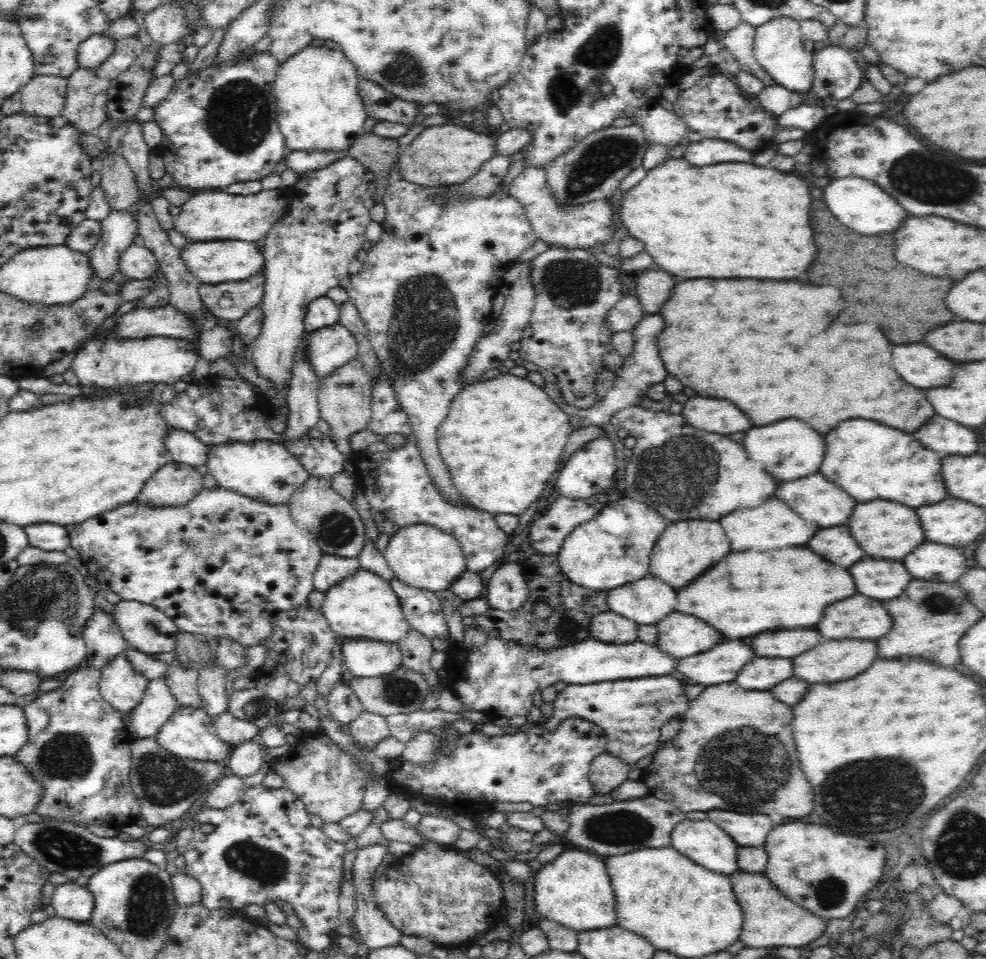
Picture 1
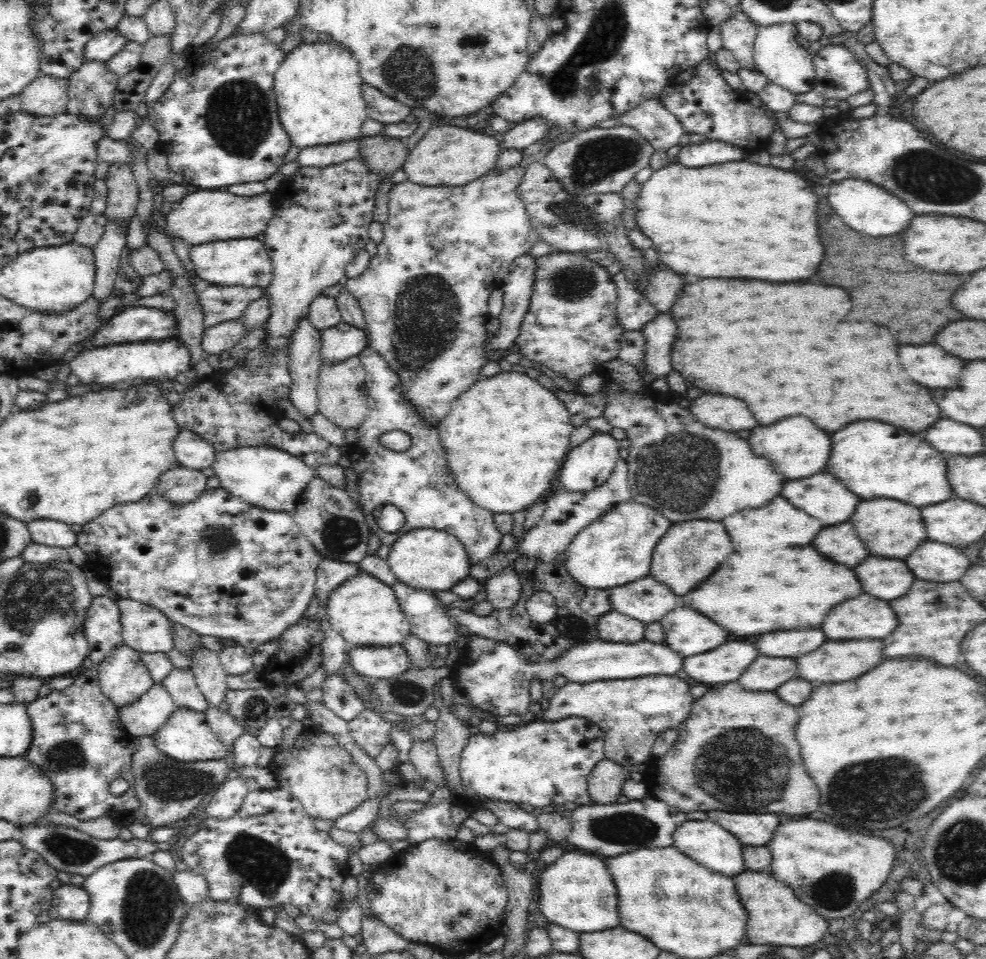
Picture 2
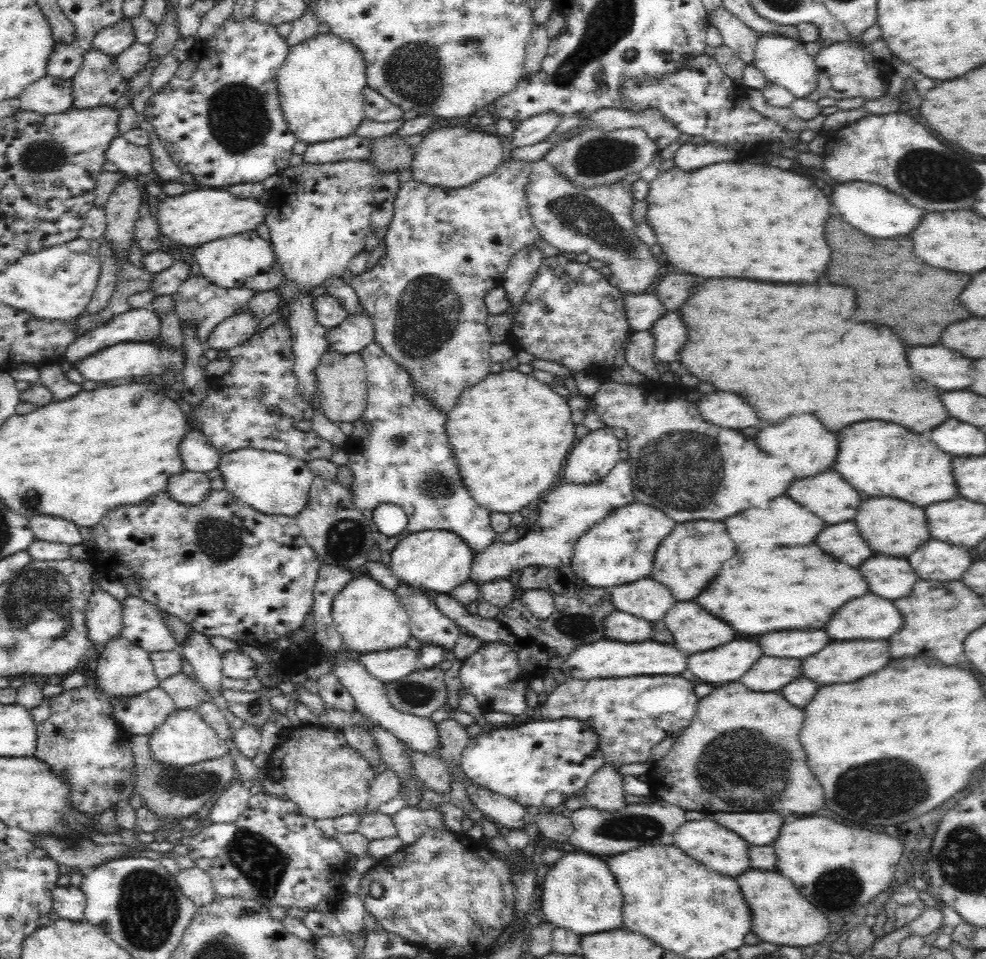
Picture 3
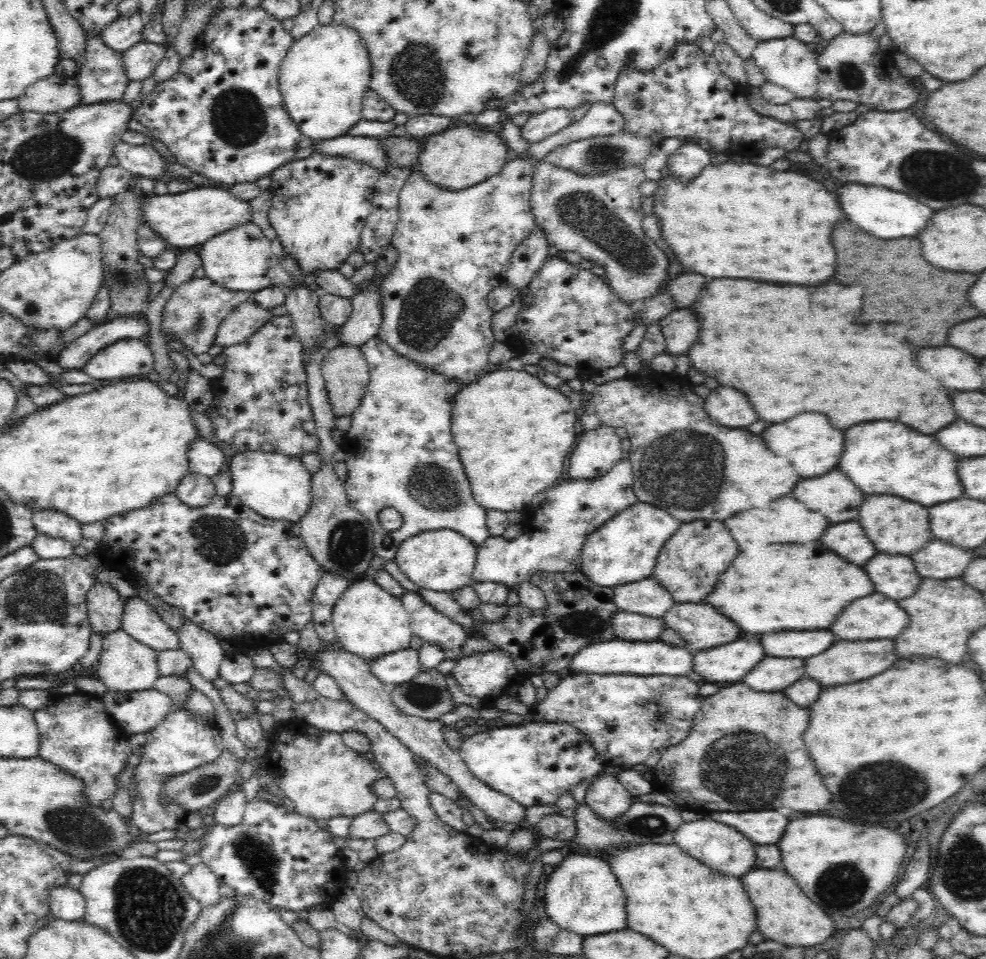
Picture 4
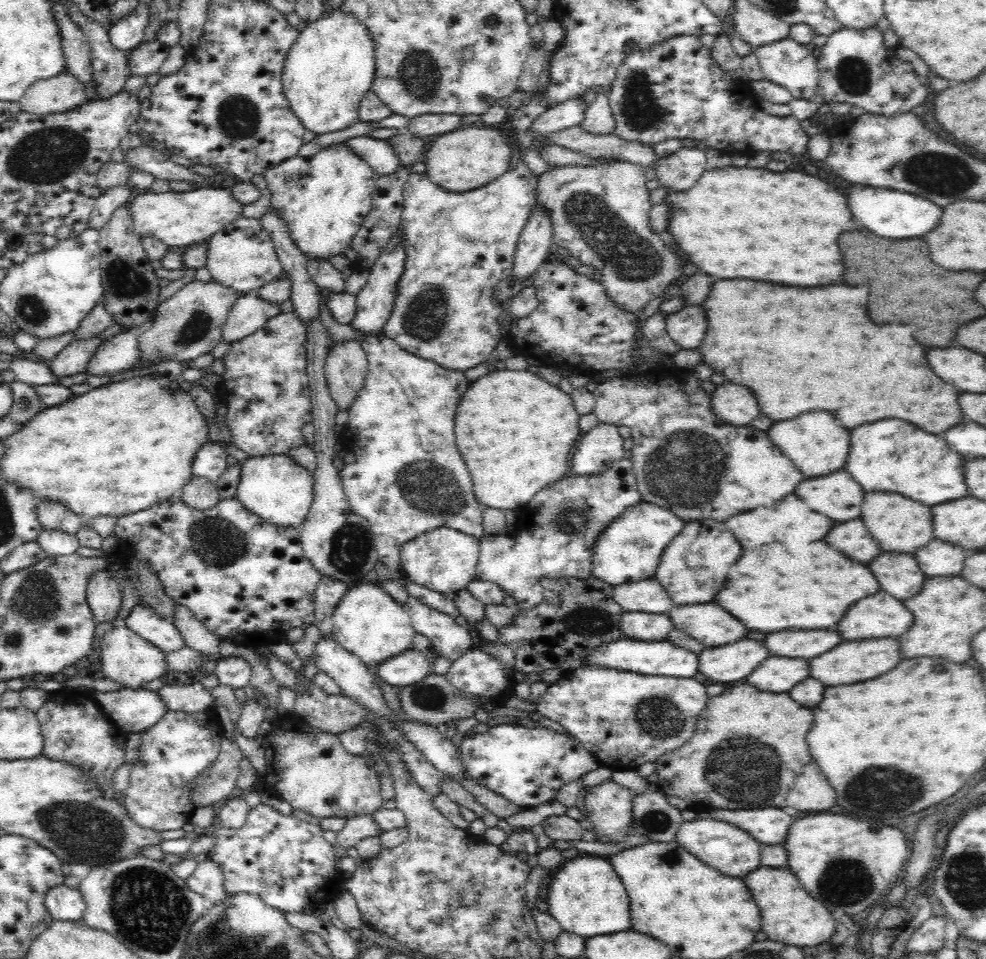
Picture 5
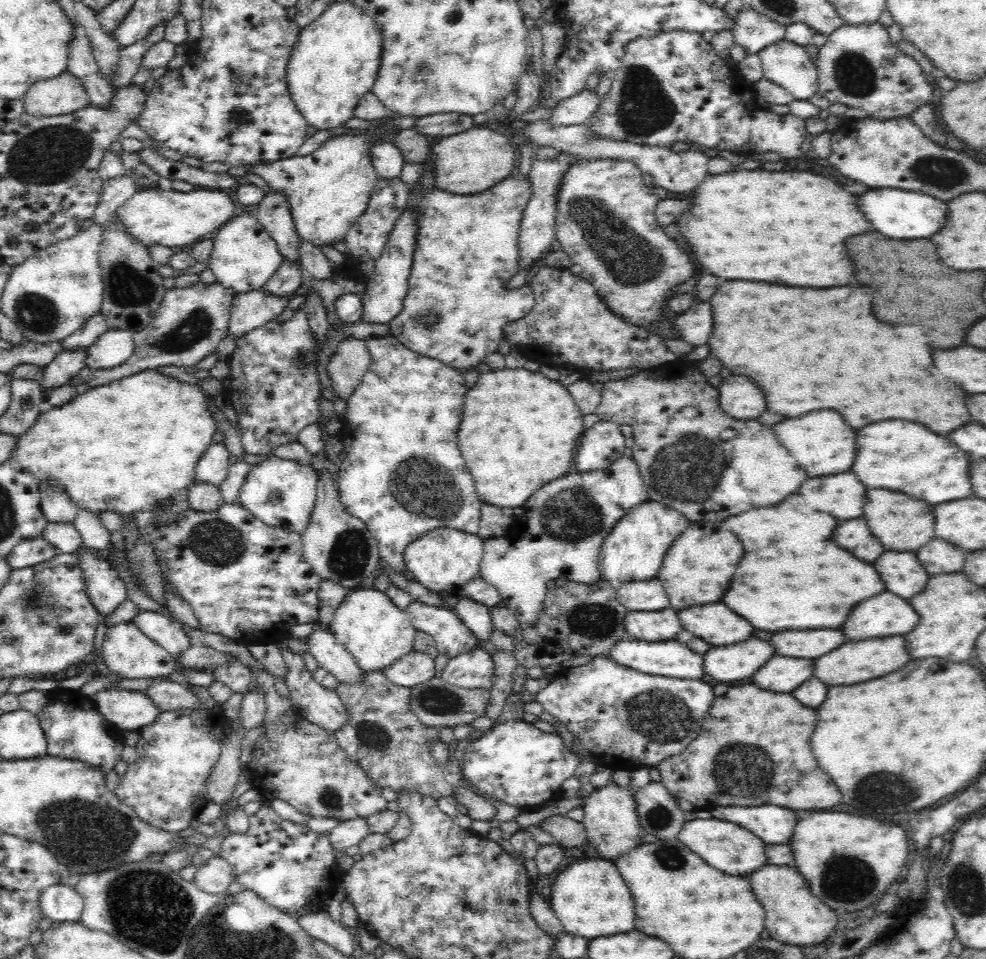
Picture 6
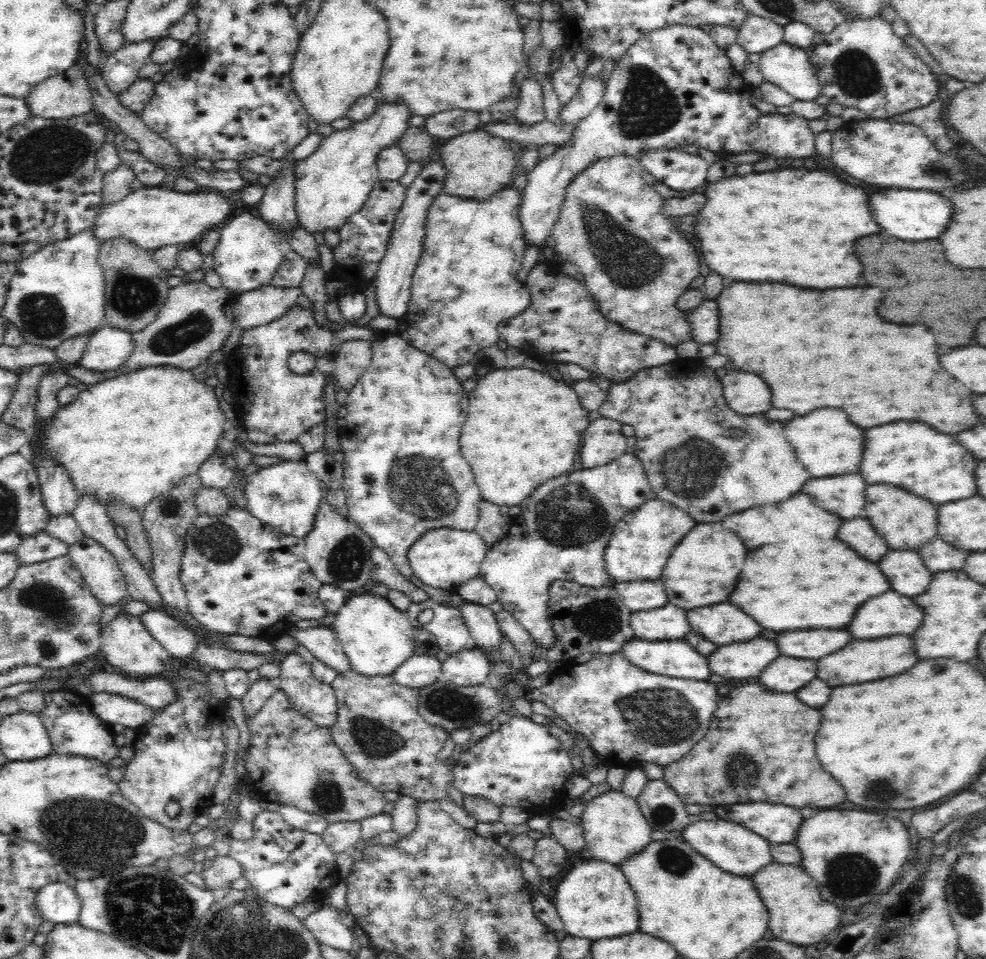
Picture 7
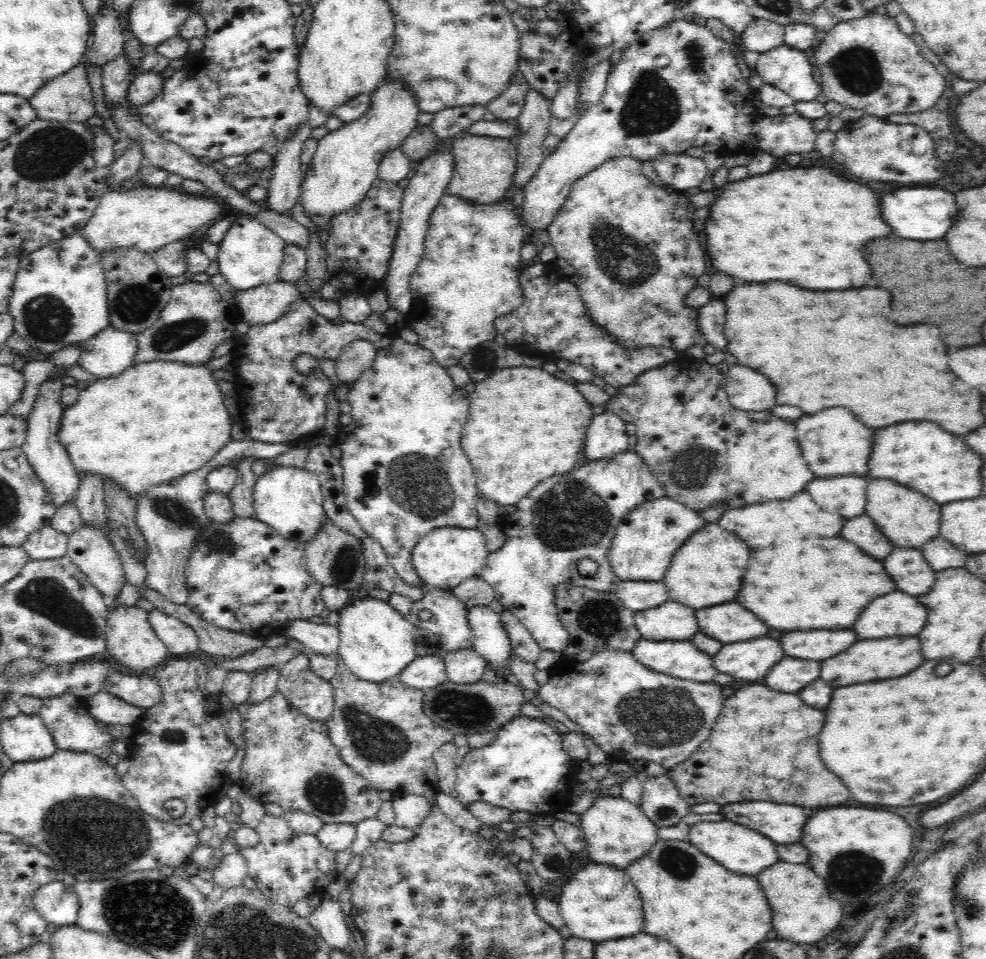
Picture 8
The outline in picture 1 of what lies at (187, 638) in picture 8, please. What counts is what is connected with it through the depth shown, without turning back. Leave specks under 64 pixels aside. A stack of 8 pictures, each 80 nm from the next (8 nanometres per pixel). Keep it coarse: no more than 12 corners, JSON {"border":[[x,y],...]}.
{"border":[[134,600],[113,607],[128,646],[148,655],[175,653],[175,622]]}

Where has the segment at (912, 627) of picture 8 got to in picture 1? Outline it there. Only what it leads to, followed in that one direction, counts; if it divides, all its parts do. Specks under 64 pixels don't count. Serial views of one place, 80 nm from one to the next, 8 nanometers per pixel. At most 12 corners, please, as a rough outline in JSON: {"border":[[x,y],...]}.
{"border":[[854,594],[828,606],[826,640],[876,640],[890,630],[878,600]]}

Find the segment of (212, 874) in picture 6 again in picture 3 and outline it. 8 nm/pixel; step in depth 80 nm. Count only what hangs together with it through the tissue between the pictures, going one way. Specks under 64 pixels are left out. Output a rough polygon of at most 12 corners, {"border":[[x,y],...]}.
{"border":[[196,866],[182,869],[175,879],[194,908],[212,902],[210,877]]}

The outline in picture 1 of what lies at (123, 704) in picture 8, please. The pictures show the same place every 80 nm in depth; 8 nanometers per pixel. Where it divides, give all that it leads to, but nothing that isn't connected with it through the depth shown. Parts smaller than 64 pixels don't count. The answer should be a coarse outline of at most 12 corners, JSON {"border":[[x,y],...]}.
{"border":[[164,676],[122,717],[136,739],[156,737],[180,706]]}

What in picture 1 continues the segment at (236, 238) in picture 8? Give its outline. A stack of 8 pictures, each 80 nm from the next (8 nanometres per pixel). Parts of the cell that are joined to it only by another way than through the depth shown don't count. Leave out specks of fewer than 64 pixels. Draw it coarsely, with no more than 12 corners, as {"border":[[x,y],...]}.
{"border":[[188,241],[186,269],[214,285],[264,274],[251,242]]}

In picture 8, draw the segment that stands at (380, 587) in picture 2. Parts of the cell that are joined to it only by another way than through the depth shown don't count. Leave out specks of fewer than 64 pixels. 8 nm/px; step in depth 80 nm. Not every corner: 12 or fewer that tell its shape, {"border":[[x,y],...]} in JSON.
{"border":[[356,599],[336,624],[343,664],[380,683],[415,657],[415,626]]}

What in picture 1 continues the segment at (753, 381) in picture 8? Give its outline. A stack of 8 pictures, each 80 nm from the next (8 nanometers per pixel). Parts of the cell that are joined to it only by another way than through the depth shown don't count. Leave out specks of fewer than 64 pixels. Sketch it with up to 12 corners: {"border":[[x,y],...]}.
{"border":[[690,398],[681,411],[691,427],[712,434],[752,428],[730,402]]}

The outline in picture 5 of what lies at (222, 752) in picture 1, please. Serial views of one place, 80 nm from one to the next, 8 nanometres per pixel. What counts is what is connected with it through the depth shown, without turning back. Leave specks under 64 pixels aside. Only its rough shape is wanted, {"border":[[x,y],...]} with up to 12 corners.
{"border":[[214,706],[145,730],[124,794],[138,826],[188,822],[221,751]]}

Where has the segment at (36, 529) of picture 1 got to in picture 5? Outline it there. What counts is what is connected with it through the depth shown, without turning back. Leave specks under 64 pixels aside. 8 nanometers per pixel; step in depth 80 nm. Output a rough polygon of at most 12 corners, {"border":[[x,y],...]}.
{"border":[[40,499],[42,530],[77,536],[85,520],[60,503]]}

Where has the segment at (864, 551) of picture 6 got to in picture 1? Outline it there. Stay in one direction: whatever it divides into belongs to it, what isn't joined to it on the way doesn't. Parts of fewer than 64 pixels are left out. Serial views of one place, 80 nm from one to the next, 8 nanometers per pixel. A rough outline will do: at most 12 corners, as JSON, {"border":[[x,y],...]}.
{"border":[[846,526],[816,532],[806,546],[850,568],[864,556]]}

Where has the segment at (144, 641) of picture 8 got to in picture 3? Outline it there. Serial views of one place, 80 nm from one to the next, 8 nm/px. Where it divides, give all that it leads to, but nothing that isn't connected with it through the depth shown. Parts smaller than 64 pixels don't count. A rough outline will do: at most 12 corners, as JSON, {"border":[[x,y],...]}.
{"border":[[122,635],[95,672],[114,699],[159,686],[149,654]]}

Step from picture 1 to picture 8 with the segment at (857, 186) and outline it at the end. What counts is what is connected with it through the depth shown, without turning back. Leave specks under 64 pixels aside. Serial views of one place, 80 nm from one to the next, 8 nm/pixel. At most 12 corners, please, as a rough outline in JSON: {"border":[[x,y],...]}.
{"border":[[938,188],[882,194],[882,220],[904,240],[940,240],[954,196]]}

